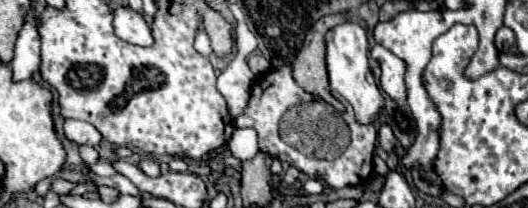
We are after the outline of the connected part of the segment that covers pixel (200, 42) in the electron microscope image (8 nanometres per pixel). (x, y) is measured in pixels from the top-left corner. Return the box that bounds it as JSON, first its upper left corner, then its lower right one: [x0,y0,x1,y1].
[195,31,211,57]

